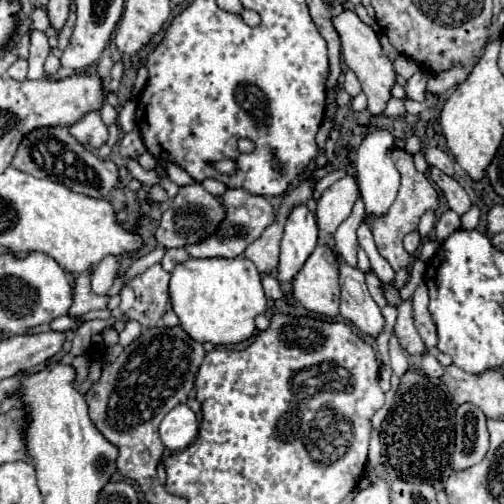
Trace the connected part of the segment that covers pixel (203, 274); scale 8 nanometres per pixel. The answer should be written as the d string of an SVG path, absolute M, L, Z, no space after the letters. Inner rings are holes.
M188 258L176 264L170 278L170 304L180 318L180 326L196 342L238 344L256 330L254 318L266 312L262 276L244 258Z

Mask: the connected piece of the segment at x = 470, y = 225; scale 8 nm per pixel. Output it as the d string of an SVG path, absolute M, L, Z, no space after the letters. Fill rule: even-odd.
M472 206L466 214L462 214L462 228L464 230L474 230L476 224L478 224L478 216L480 216L480 210L476 206Z

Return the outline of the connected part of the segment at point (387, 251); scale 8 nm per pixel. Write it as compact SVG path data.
M394 148L392 158L396 162L395 166L400 172L400 176L402 176L398 196L396 196L394 204L390 206L390 210L384 216L366 216L364 222L368 222L368 226L370 226L372 234L374 234L374 242L376 242L376 248L378 248L380 256L386 258L392 268L398 271L400 268L407 267L410 262L410 254L402 246L404 236L418 228L418 222L420 222L420 218L422 218L422 214L426 210L438 208L438 194L436 194L432 182L426 178L426 174L422 174L422 172L418 172L414 168L412 154L408 154L405 150L400 150L400 148Z

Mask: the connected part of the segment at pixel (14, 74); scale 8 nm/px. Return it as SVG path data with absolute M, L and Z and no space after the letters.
M27 59L16 60L16 62L14 62L12 66L10 66L10 68L8 68L8 76L15 80L23 81L27 77L27 71L28 71Z

